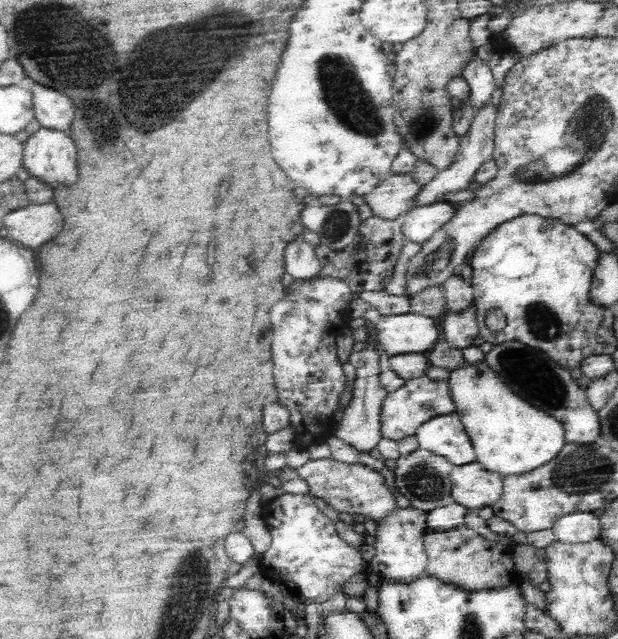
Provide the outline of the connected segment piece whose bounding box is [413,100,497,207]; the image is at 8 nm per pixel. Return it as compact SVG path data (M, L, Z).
M488 100L484 106L476 108L476 114L468 128L466 134L462 134L460 137L461 143L456 153L456 160L446 170L439 172L432 182L425 184L419 195L416 197L413 206L424 206L424 204L432 204L432 202L438 201L438 198L446 192L456 192L462 189L468 189L468 187L474 181L474 174L476 170L482 166L485 162L488 162L493 158L492 152L494 150L494 132L495 132L495 120L497 117L496 106Z

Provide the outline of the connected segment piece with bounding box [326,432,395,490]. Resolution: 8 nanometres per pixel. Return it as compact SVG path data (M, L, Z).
M333 432L332 435L326 440L331 448L331 457L346 464L350 463L364 463L374 471L379 472L385 477L385 482L390 490L392 490L395 478L393 474L384 466L382 460L374 458L369 452L358 452L354 446L344 442L338 438Z

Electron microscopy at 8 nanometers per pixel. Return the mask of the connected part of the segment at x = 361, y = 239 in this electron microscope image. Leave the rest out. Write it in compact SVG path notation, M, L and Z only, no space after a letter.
M373 215L360 223L358 234L346 248L337 251L325 244L319 244L315 253L321 264L320 275L346 282L352 291L384 290L393 277L400 250L407 242L402 224L402 217L389 221Z

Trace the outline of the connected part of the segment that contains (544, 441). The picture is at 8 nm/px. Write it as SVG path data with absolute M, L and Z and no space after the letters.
M470 364L453 370L447 379L451 395L456 404L456 413L462 417L462 423L471 438L477 461L488 472L501 474L503 477L526 474L535 471L555 459L567 443L563 425L546 412L537 410L529 402L522 400L504 381L487 365Z

